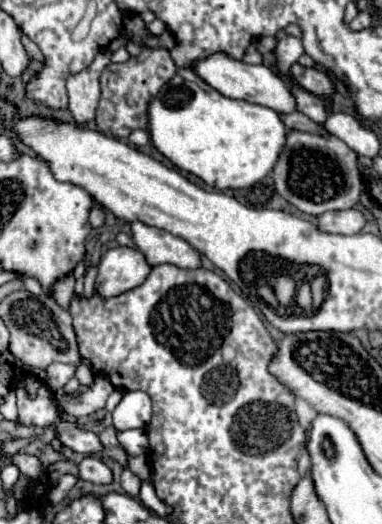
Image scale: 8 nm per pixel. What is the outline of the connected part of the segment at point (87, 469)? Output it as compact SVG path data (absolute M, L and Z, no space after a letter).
M87 456L79 462L79 478L93 484L109 484L113 474L97 456Z

